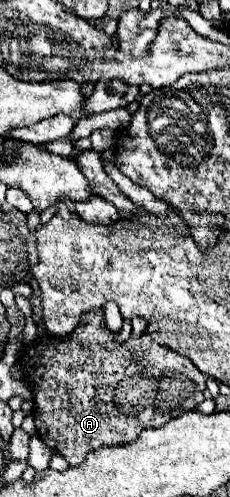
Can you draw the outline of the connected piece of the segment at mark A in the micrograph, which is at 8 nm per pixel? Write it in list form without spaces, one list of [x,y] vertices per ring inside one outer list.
[[[101,311],[83,313],[77,329],[71,335],[43,335],[35,345],[27,345],[23,349],[27,375],[35,367],[47,369],[41,375],[41,381],[33,385],[33,419],[37,435],[47,447],[65,457],[69,465],[81,465],[87,453],[91,453],[93,449],[129,443],[137,437],[137,431],[161,427],[169,419],[175,419],[181,413],[195,409],[195,405],[199,403],[199,399],[195,399],[193,393],[183,389],[183,383],[193,383],[189,377],[197,375],[195,365],[189,359],[169,351],[167,347],[157,345],[153,339],[149,339],[149,335],[129,337],[125,343],[115,343],[113,333],[107,331],[101,317]]]

